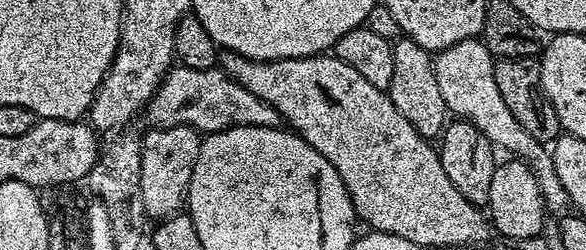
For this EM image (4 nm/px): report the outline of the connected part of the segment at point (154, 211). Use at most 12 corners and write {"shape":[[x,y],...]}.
{"shape":[[150,128],[141,139],[146,218],[182,212],[202,134]]}

